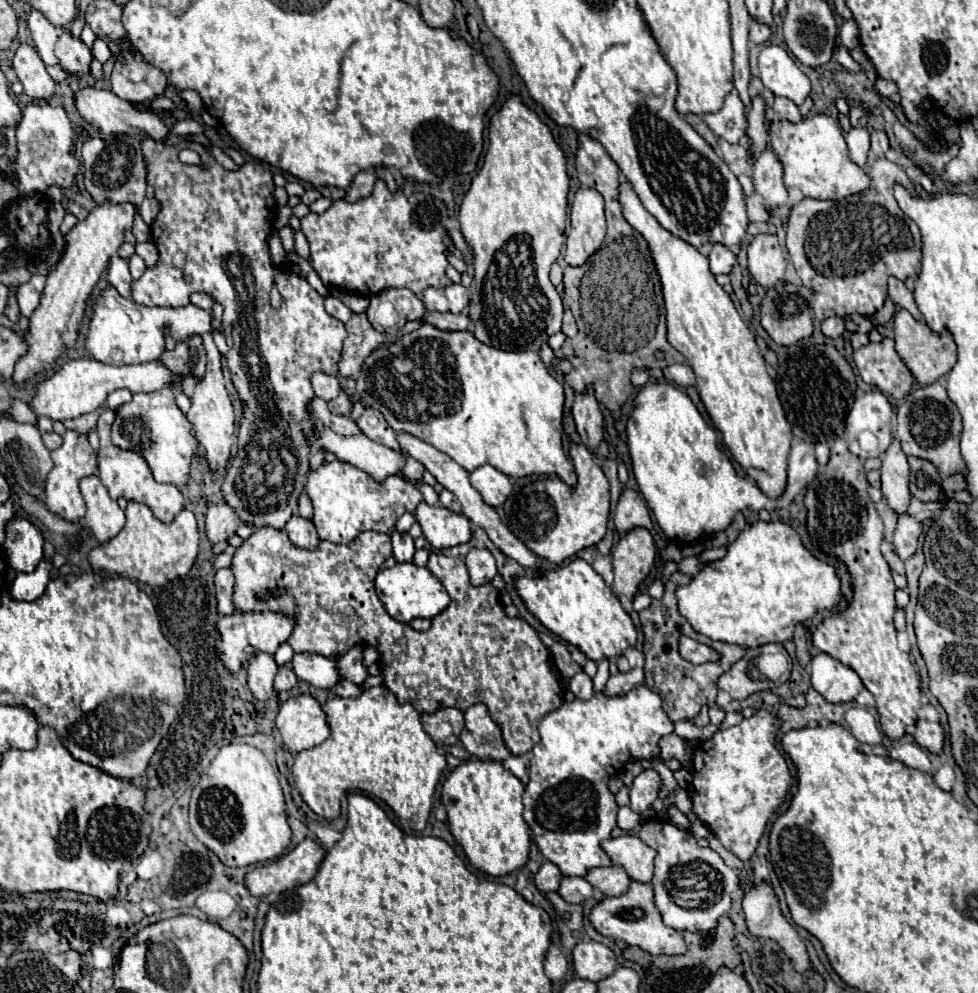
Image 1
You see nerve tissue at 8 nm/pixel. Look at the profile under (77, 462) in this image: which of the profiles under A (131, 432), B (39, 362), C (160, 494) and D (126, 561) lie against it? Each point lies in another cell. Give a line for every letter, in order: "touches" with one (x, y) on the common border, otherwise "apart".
A: apart
B: apart
C: touches (96, 463)
D: apart

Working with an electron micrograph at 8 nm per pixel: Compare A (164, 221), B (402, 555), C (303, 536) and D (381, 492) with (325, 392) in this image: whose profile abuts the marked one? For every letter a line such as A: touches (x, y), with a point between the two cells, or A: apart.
A: touches (321, 372)
B: apart
C: apart
D: apart

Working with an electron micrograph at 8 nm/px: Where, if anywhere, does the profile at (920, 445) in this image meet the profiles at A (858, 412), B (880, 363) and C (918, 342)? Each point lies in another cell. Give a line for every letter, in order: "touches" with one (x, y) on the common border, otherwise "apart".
A: touches (893, 421)
B: touches (906, 394)
C: touches (929, 383)

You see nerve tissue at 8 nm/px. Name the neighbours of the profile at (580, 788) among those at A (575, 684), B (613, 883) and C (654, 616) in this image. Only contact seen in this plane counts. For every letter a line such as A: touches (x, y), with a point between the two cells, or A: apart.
A: touches (585, 699)
B: touches (597, 866)
C: touches (661, 702)

